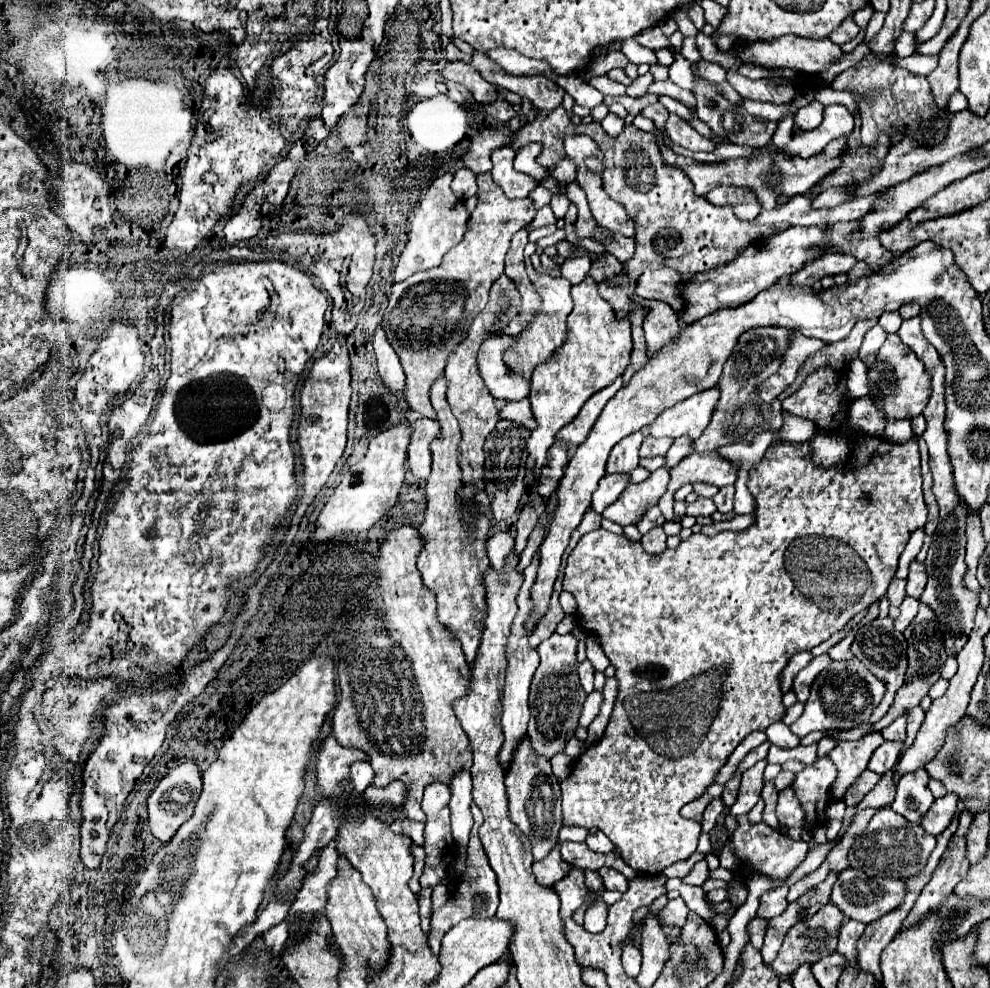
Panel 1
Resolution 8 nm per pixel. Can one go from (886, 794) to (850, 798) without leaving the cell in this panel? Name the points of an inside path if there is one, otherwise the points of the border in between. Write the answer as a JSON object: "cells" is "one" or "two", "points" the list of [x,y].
{"cells":"two","points":[[857,806],[866,797],[866,795],[872,791],[872,788],[879,784],[881,775]]}

